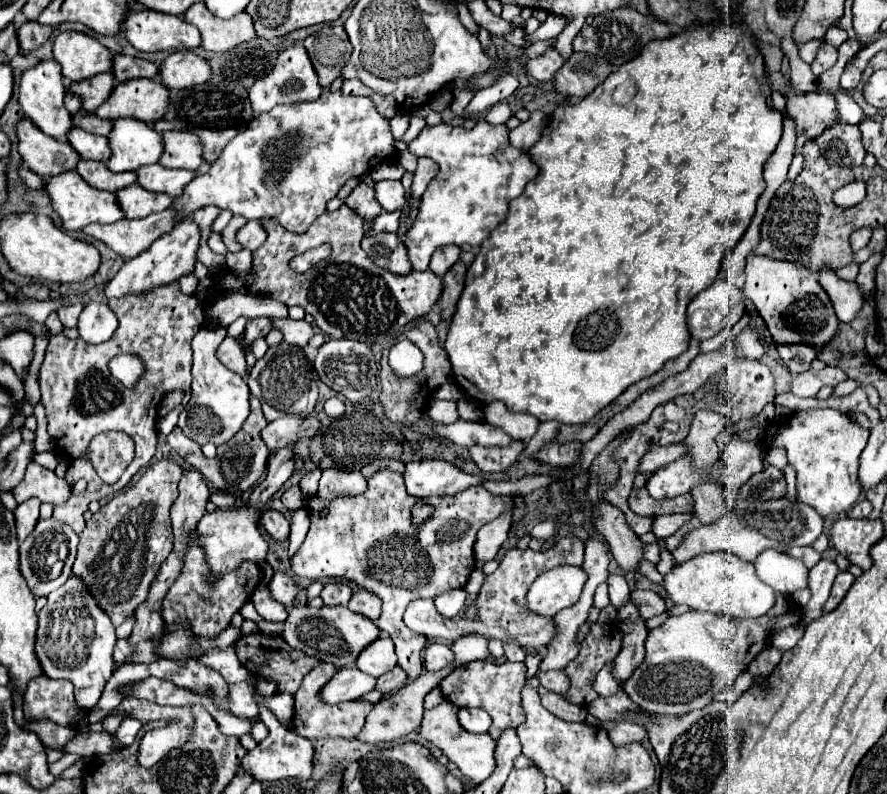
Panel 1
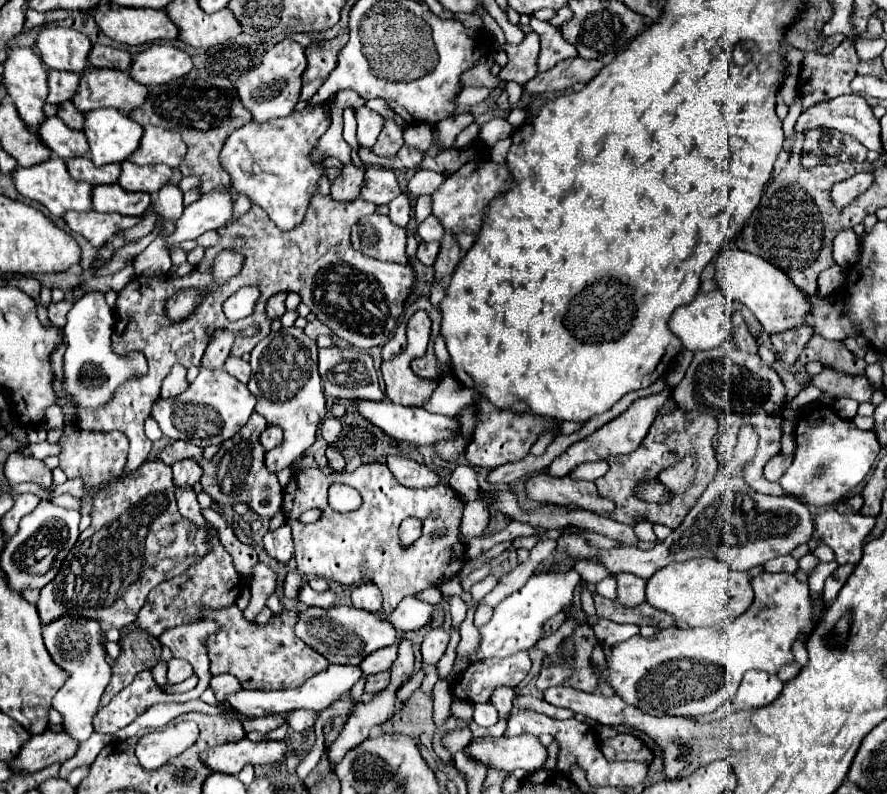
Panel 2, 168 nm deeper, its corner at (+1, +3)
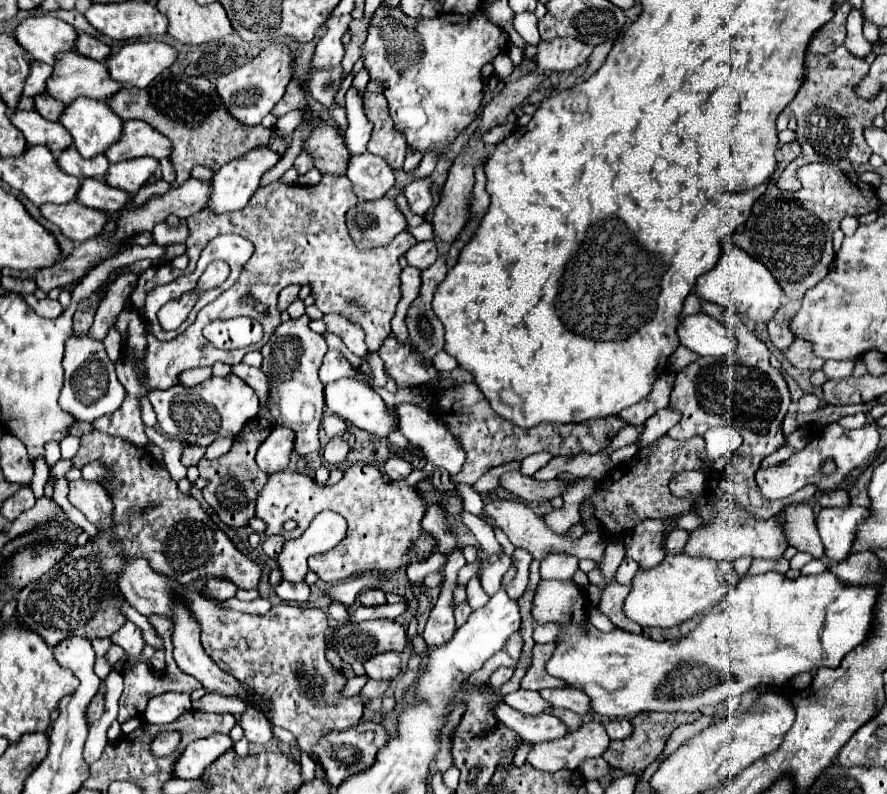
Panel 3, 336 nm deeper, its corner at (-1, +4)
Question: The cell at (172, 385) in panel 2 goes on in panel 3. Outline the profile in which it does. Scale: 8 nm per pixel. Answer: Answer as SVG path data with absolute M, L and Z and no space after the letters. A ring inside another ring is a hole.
M193 368L193 370L187 370L187 372L181 374L181 382L179 384L197 386L207 378L211 378L211 368Z

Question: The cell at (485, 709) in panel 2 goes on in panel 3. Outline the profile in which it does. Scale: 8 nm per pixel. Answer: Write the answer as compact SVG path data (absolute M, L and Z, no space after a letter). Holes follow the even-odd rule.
M499 702L499 706L495 706L495 718L499 718L499 722L503 722L505 726L511 726L525 742L559 740L569 732L569 728L555 716L527 716L513 710L505 702Z

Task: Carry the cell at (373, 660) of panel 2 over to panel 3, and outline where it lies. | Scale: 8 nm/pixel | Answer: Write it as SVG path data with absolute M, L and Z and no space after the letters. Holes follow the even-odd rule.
M379 654L365 662L365 672L373 680L393 680L401 672L399 654Z

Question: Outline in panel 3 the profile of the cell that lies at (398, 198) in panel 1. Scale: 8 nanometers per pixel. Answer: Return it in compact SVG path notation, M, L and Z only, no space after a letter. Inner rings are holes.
M369 152L351 156L345 176L351 180L353 190L361 202L383 198L395 182L393 170L387 166L387 162Z

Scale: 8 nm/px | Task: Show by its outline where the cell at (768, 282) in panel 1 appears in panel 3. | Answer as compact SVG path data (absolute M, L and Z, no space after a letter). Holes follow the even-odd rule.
M731 242L721 244L721 258L715 264L713 270L703 274L695 284L695 294L701 300L713 302L725 310L743 314L755 322L769 322L781 304L781 290L775 278L771 278L771 272L761 264L755 262L745 250L739 250Z

